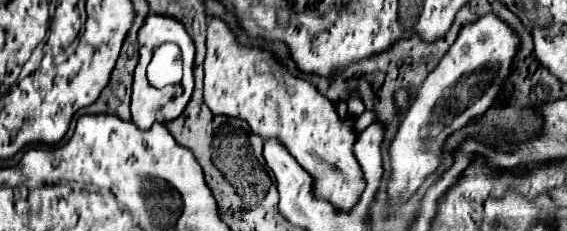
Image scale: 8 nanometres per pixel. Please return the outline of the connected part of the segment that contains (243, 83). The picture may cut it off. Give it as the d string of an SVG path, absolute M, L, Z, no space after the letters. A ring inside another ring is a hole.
M214 17L208 23L206 47L204 101L210 111L244 119L262 139L278 139L304 171L310 173L314 197L328 201L338 211L350 211L366 187L362 169L352 151L358 139L354 127L356 117L346 115L340 119L336 105L328 97L318 93L308 81L292 77L286 67L274 61L272 53L238 45L222 19Z

